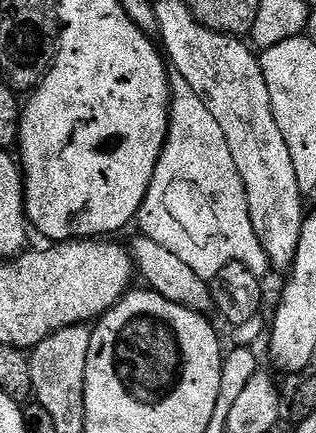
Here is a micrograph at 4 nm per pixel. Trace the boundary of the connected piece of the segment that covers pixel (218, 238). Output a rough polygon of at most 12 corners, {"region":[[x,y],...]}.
{"region":[[170,75],[169,133],[136,223],[206,282],[264,277],[211,110]]}

